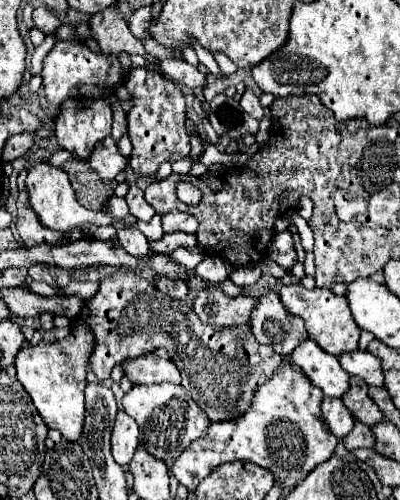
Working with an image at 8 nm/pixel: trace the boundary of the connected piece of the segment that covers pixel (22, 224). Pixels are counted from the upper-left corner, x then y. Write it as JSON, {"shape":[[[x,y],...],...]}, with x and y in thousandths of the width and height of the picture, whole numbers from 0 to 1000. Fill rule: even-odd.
{"shape":[[[65,336],[45,348],[45,380],[50,380],[45,436],[40,436],[45,468],[50,468],[55,484],[60,484],[60,492],[70,492],[70,496],[80,496],[90,488],[115,488],[115,484],[145,488],[155,468],[135,464],[125,456],[105,456],[105,448],[95,448],[95,432],[85,432],[85,420],[75,416],[75,408],[65,408],[65,372],[60,372],[65,348],[70,348]]]}

